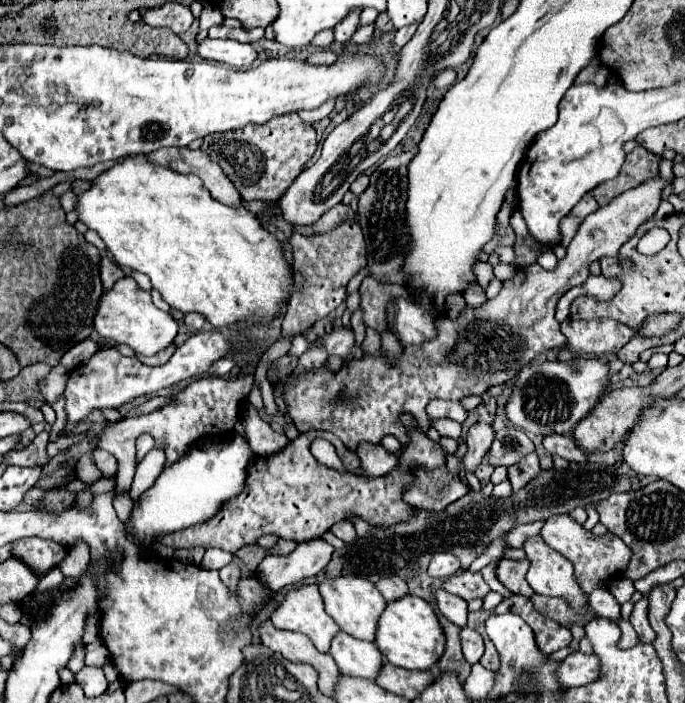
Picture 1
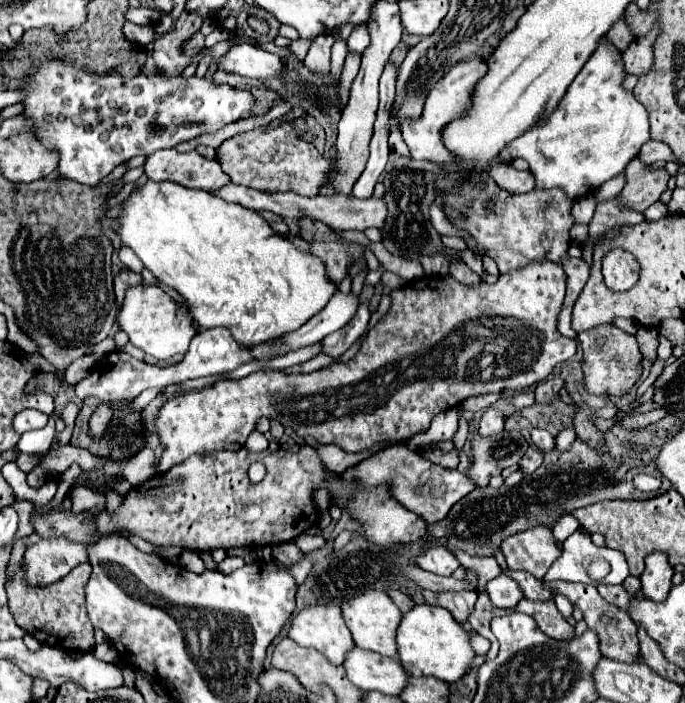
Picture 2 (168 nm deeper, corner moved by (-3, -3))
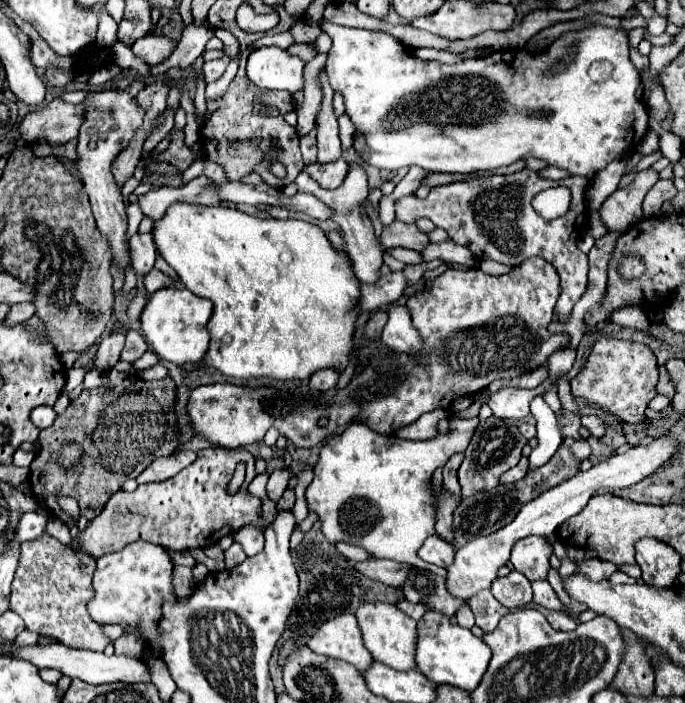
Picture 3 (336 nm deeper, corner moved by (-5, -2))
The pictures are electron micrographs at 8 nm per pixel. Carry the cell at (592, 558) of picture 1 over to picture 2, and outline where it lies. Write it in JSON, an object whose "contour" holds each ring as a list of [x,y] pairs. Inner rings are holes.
{"contour":[[[532,527],[504,539],[500,551],[504,553],[510,569],[524,569],[542,579],[542,575],[550,569],[550,563],[558,557],[558,551],[562,551],[560,547],[562,545],[554,539],[552,531]]]}

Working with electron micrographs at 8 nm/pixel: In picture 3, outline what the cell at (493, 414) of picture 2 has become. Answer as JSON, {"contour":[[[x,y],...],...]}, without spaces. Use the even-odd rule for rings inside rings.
{"contour":[[[504,388],[490,396],[488,406],[492,408],[492,414],[500,420],[520,420],[530,414],[528,406],[536,394],[538,394],[538,390]]]}

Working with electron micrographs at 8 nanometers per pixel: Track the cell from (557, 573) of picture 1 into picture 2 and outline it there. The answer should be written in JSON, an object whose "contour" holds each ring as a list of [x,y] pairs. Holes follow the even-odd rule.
{"contour":[[[546,583],[546,585],[552,589],[552,593],[566,595],[570,599],[570,603],[574,603],[584,613],[588,627],[598,631],[600,651],[604,657],[614,659],[614,661],[622,661],[622,663],[636,663],[638,661],[638,655],[640,655],[640,645],[638,645],[638,637],[636,637],[638,627],[634,627],[634,623],[630,623],[630,617],[622,609],[604,601],[600,597],[600,593],[596,591],[596,587],[578,585],[578,583]]]}

